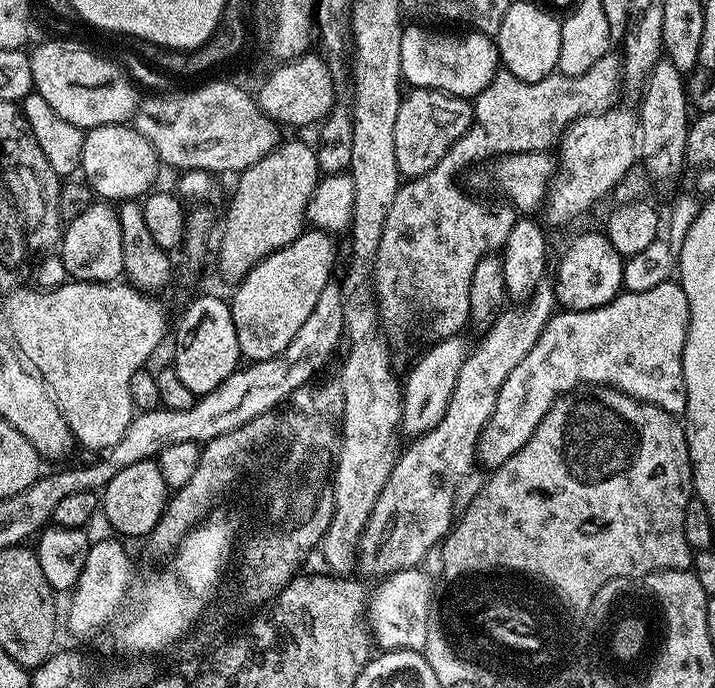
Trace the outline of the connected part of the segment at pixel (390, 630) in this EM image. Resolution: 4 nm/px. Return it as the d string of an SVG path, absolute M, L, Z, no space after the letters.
M419 567L407 568L383 577L376 589L371 589L366 600L366 624L370 629L370 636L376 640L384 650L397 648L411 648L422 650L426 644L428 623L428 607L433 607L434 592L429 576Z

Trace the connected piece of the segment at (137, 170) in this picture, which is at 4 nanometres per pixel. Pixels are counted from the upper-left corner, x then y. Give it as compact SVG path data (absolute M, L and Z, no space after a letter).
M111 124L85 131L80 172L101 201L123 202L143 197L155 185L152 183L160 170L162 163L154 146L135 126Z

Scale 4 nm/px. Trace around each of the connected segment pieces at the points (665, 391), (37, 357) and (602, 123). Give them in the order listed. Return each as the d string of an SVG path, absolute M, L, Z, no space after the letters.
M672 278L653 286L651 290L621 291L611 302L597 308L581 312L557 311L542 330L538 342L534 342L530 354L526 354L526 358L522 358L522 362L510 370L506 382L502 382L498 402L494 402L494 414L486 422L476 442L475 459L484 463L488 470L502 466L506 458L518 454L518 450L530 442L530 434L538 430L538 422L542 422L546 410L550 410L557 398L584 385L613 386L636 400L666 410L671 416L683 417L688 411L686 378L682 366L687 333L686 294L679 282Z
M69 282L47 290L24 287L17 287L7 293L7 323L18 326L18 336L24 351L31 355L34 366L42 370L42 378L46 378L52 395L63 410L75 443L79 447L81 444L84 448L93 448L96 454L111 449L133 420L130 378L135 371L148 364L146 362L151 358L152 351L159 346L164 336L163 310L152 301L155 299L151 295L136 291L127 282Z
M609 106L590 116L582 116L568 126L558 141L564 165L559 165L548 185L542 213L552 224L568 224L587 208L592 208L638 160L638 116L628 108Z

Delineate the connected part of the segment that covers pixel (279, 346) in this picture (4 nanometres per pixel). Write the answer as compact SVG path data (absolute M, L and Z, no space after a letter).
M305 230L294 242L282 246L274 254L270 254L258 266L254 266L246 273L243 280L235 285L236 292L230 299L234 330L238 334L238 346L241 357L245 361L255 362L274 358L294 342L294 334L310 318L310 310L314 310L318 303L318 294L322 294L322 286L326 286L333 279L332 267L336 264L336 244L331 235L319 230Z

